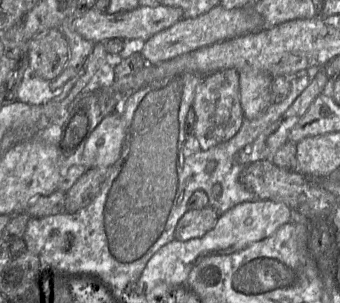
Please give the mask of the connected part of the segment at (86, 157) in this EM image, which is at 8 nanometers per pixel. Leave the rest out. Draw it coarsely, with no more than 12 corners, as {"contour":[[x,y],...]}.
{"contour":[[123,115],[105,116],[87,139],[80,164],[109,169],[125,140]]}

